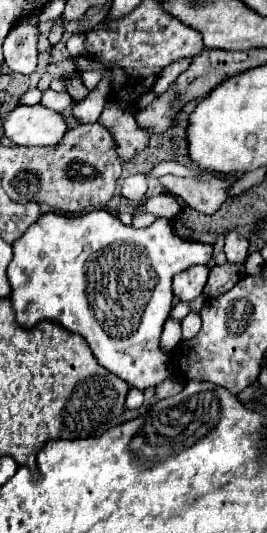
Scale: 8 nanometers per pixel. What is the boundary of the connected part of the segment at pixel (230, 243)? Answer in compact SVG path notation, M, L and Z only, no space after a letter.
M230 231L226 235L224 253L230 263L244 263L246 255L248 255L248 239L244 235L240 235L238 231Z

